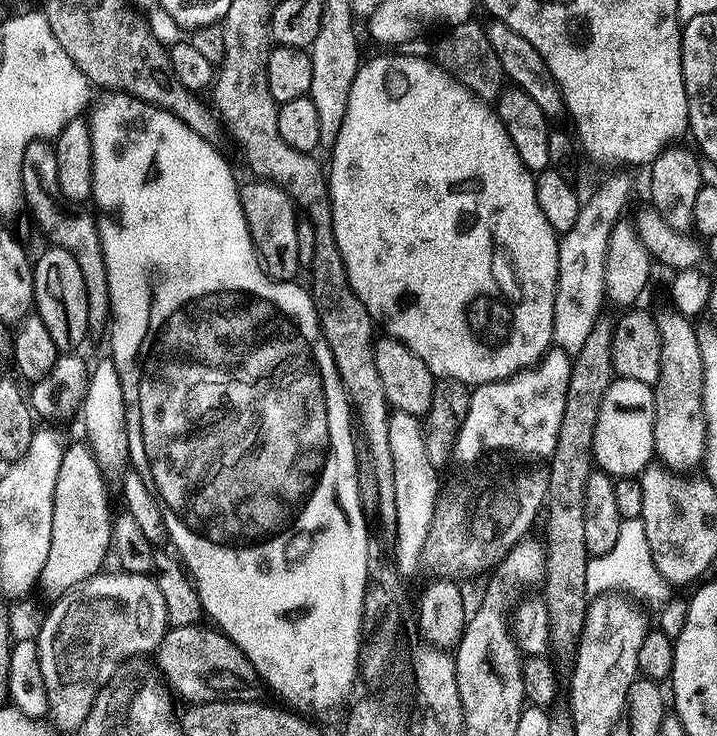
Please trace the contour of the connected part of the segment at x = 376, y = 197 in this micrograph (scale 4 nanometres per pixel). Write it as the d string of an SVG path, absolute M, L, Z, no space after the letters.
M376 56L373 60L365 59L356 72L354 86L350 86L346 118L342 118L342 130L338 130L336 144L330 149L330 156L332 156L332 169L329 167L326 175L328 177L328 193L332 199L332 229L334 230L334 238L338 242L338 250L342 254L342 262L346 266L348 281L354 292L358 294L358 298L366 306L373 321L378 322L379 327L381 324L388 331L385 333L391 339L401 340L411 352L418 354L418 358L422 358L422 362L426 362L426 366L431 370L433 376L446 380L457 380L469 386L489 384L495 380L504 380L505 377L520 372L524 367L531 367L540 356L553 347L554 294L558 282L558 246L560 245L558 233L550 226L550 222L546 222L546 214L542 214L541 208L538 207L535 175L522 162L522 158L518 158L518 150L514 150L514 142L510 142L510 134L491 103L485 102L472 89L456 79L447 67L441 66L439 68L438 65L431 64L430 61L423 60L420 56Z

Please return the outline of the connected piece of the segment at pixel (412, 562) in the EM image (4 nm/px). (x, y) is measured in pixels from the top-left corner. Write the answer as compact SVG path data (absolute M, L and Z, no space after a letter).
M393 411L388 417L390 426L390 454L394 458L394 506L397 507L397 538L394 543L394 564L401 573L417 571L426 534L434 522L437 500L442 495L440 475L432 465L424 441L421 421L406 412Z

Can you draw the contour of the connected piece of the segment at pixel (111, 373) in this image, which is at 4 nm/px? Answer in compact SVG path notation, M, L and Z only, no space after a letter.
M111 364L96 365L89 373L87 392L81 405L80 419L84 424L85 441L95 458L96 464L109 487L123 485L128 472L131 456L129 454L128 423L125 418L125 395L122 394L121 379L117 368Z

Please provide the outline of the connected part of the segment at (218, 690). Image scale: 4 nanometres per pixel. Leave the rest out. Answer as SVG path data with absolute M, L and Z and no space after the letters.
M203 623L169 627L158 649L164 663L163 677L173 693L187 702L206 700L251 700L262 687L260 672L229 636Z

